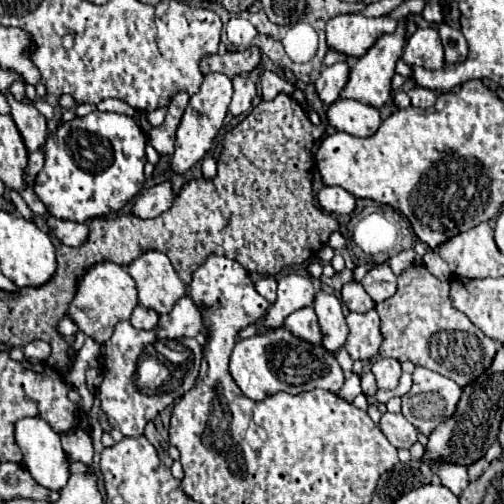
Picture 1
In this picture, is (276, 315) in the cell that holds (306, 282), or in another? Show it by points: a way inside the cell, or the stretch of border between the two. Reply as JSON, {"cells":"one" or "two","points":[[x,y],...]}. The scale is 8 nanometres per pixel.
{"cells":"one","points":[[277,310]]}

